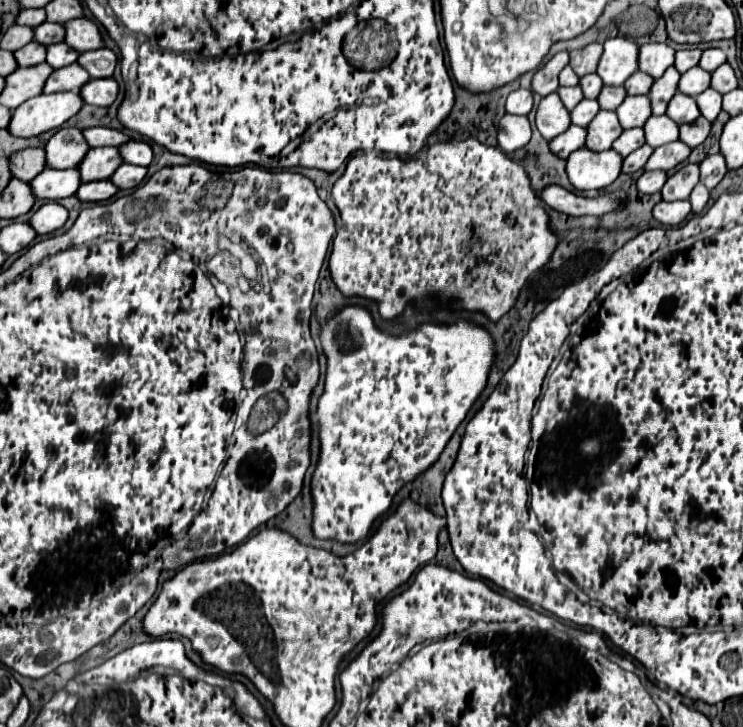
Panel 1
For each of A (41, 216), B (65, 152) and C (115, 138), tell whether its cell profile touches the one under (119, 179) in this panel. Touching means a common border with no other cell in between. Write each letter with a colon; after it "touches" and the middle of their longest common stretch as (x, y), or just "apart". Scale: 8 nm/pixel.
A: apart
B: apart
C: apart

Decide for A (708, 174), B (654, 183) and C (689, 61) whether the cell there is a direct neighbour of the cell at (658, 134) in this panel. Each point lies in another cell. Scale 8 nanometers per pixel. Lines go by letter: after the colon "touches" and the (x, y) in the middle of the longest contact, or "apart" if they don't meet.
A: apart
B: apart
C: apart

